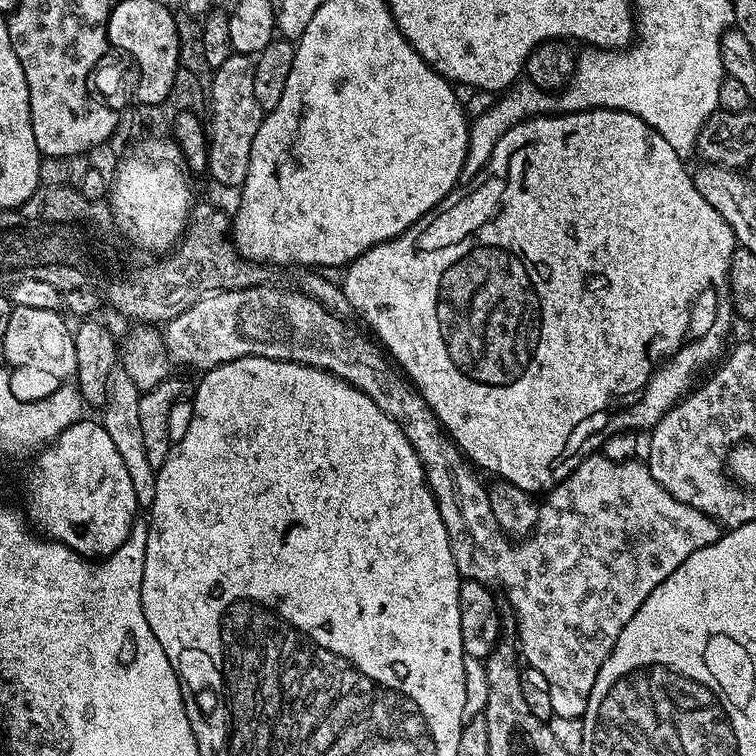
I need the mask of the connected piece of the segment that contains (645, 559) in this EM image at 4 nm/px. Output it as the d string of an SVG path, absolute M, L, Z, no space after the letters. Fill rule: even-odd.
M265 282L263 284L255 284L253 288L239 288L238 290L230 290L229 292L209 292L207 296L204 296L200 300L195 300L190 307L186 310L182 310L173 320L167 321L167 323L163 325L162 347L164 351L168 353L169 357L171 357L175 363L177 360L180 364L189 364L192 368L200 368L199 370L217 368L219 364L234 362L238 358L246 358L247 356L274 358L275 360L292 360L295 364L305 364L311 368L320 368L324 372L329 372L338 378L342 378L350 386L362 390L362 394L366 394L366 398L370 398L370 402L374 402L374 406L378 406L391 420L398 422L402 434L406 434L410 446L414 446L418 458L424 463L424 473L428 479L430 490L436 499L438 514L442 514L442 522L446 526L446 534L450 538L450 550L454 554L454 566L460 572L461 577L465 580L476 580L479 584L489 586L496 586L496 583L500 583L501 586L504 587L504 590L502 590L503 595L513 604L513 610L516 614L518 651L523 663L527 665L527 667L538 670L546 678L548 689L550 690L550 706L552 707L553 716L557 716L558 718L574 718L575 720L581 719L586 710L586 702L590 698L590 690L594 686L594 678L598 678L598 670L602 670L602 662L606 662L610 650L614 650L614 646L618 642L618 634L622 634L622 626L626 626L626 622L630 622L630 618L634 618L634 614L640 609L642 602L646 602L646 598L650 598L650 594L653 590L662 582L666 582L666 578L670 578L670 574L674 574L674 570L678 570L678 566L682 566L682 562L686 562L686 558L690 558L690 554L694 554L694 550L702 550L702 546L710 546L714 541L720 539L722 535L721 525L717 524L716 521L709 518L706 514L702 514L702 510L694 510L694 506L686 506L682 502L675 500L675 498L652 477L647 463L640 461L639 464L636 458L624 461L612 461L608 460L604 455L593 454L586 457L561 484L557 484L551 492L543 497L535 528L532 529L527 538L513 543L509 537L504 535L504 531L498 526L498 522L494 518L494 510L490 510L488 488L485 487L483 483L472 484L472 488L464 488L464 472L460 472L460 467L464 465L465 461L462 459L461 453L446 435L444 429L441 428L439 423L434 419L431 408L425 404L415 387L393 367L389 357L385 355L367 335L364 337L358 329L351 328L351 326L344 321L345 317L343 315L326 310L317 300L305 296L304 293L299 290L293 290L293 292L291 292L288 288L271 288L270 284L271 283ZM454 488L460 488L460 496L455 496L456 492L454 492ZM468 546L476 547L476 556L468 556Z

